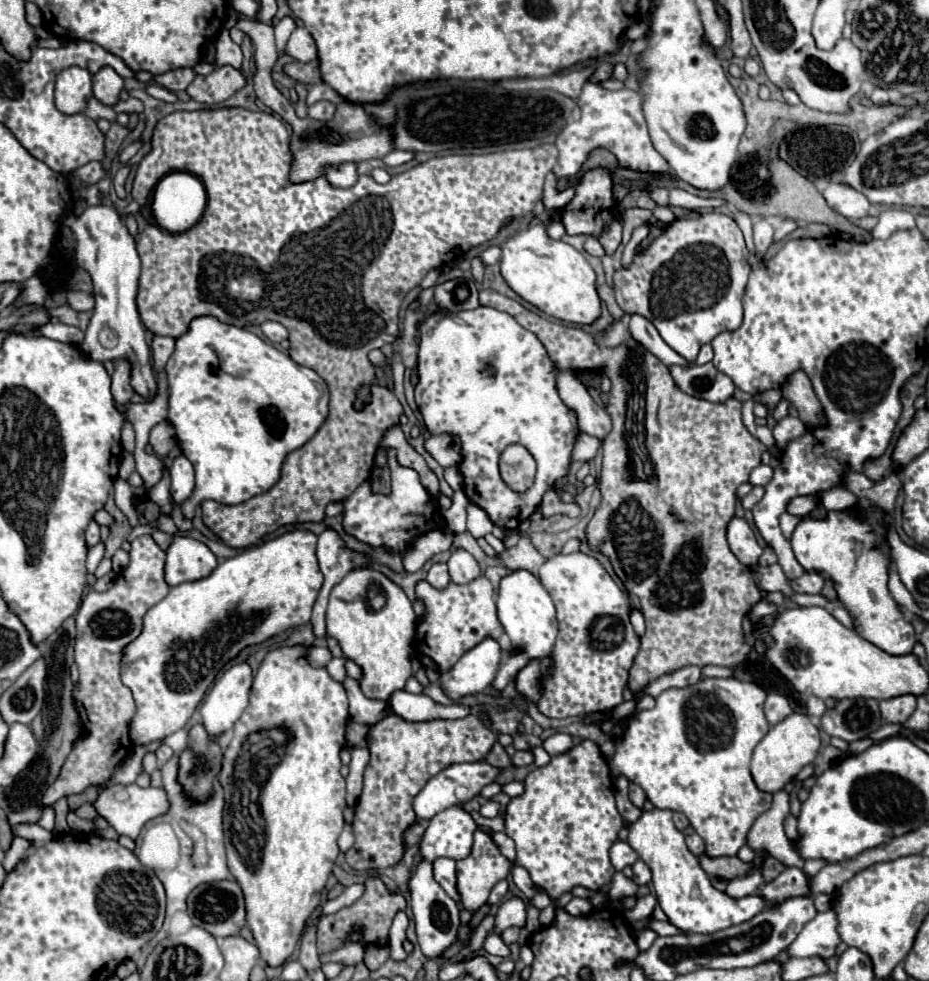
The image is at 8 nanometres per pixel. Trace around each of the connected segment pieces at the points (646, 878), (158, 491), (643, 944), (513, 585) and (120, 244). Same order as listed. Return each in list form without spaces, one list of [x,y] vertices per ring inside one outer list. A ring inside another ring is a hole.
[[[639,859],[635,865],[633,865],[633,881],[637,883],[637,885],[647,885],[649,881],[651,881],[651,869]]]
[[[166,457],[162,461],[167,469],[164,471],[161,481],[148,492],[147,496],[149,500],[158,505],[160,513],[171,516],[172,506],[170,502],[170,476],[168,468],[170,468],[172,460]]]
[[[641,929],[639,931],[639,935],[637,935],[637,945],[639,945],[639,951],[647,951],[651,945],[653,945],[653,941],[657,939],[659,935],[653,931],[653,929]]]
[[[517,569],[511,571],[509,575],[505,575],[499,583],[499,593],[497,593],[497,615],[501,625],[505,627],[505,633],[511,641],[511,647],[521,647],[523,655],[509,655],[493,681],[493,689],[495,691],[503,691],[507,687],[507,683],[513,679],[513,675],[529,661],[529,659],[541,659],[545,655],[551,653],[555,637],[557,637],[557,617],[555,617],[555,605],[551,601],[551,595],[545,591],[545,587],[541,585],[541,581],[525,571],[525,569]]]
[[[113,205],[87,207],[81,217],[65,215],[65,225],[69,225],[77,237],[75,259],[77,267],[85,269],[93,281],[95,311],[85,331],[85,341],[81,351],[93,361],[117,361],[125,359],[131,365],[131,387],[137,395],[151,401],[157,395],[157,383],[151,369],[149,345],[145,341],[145,329],[141,325],[135,295],[139,281],[139,255],[135,239],[125,227]]]

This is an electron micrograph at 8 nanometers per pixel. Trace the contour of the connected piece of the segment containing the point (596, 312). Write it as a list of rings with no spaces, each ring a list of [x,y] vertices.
[[[533,225],[519,231],[515,237],[507,239],[501,249],[501,275],[519,297],[561,321],[591,325],[601,317],[595,271],[583,253],[563,241],[549,239],[543,225]]]

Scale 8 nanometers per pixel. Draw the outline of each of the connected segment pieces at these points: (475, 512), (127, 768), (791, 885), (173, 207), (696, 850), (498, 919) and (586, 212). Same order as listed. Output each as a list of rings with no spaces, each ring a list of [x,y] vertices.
[[[469,503],[469,507],[467,507],[467,529],[473,537],[483,537],[483,535],[491,533],[493,523],[481,507]]]
[[[153,743],[153,745],[137,745],[135,751],[133,751],[133,755],[117,767],[117,773],[115,773],[113,781],[121,783],[121,785],[135,783],[137,775],[141,773],[141,759],[143,759],[143,755],[147,751],[155,751],[155,749],[157,749],[157,743]]]
[[[787,867],[777,879],[765,883],[759,889],[759,895],[771,907],[779,907],[785,899],[791,899],[791,897],[811,897],[809,881],[811,877],[803,869]]]
[[[171,171],[163,179],[159,179],[159,183],[155,185],[151,201],[149,201],[149,211],[151,211],[151,219],[157,227],[161,227],[169,233],[183,233],[201,219],[205,205],[207,205],[207,191],[205,191],[203,183],[191,173]]]
[[[693,833],[693,835],[689,835],[687,837],[687,847],[689,847],[689,851],[693,853],[693,855],[703,855],[703,851],[705,851],[705,843],[703,843],[703,839],[697,835],[697,833]]]
[[[511,897],[511,899],[503,901],[495,915],[495,933],[501,935],[511,925],[523,925],[525,915],[527,915],[527,911],[525,911],[525,905],[521,899]]]
[[[597,167],[587,171],[579,185],[575,187],[575,197],[563,207],[561,211],[561,223],[565,225],[565,231],[569,235],[591,235],[595,237],[607,255],[613,255],[617,247],[621,245],[621,235],[623,235],[623,225],[619,221],[619,213],[615,209],[615,199],[613,199],[613,173],[605,167]]]

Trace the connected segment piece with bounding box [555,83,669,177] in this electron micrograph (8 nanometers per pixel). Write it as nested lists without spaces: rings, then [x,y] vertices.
[[[585,83],[579,97],[583,97],[581,119],[577,123],[569,123],[555,141],[559,149],[557,167],[563,169],[559,177],[575,175],[581,169],[583,161],[587,159],[587,153],[593,151],[595,147],[605,147],[607,151],[611,151],[619,161],[619,167],[623,169],[643,173],[669,173],[669,163],[661,157],[661,153],[657,153],[649,139],[647,123],[643,117],[643,97],[637,91],[631,89],[609,91],[601,85]]]

